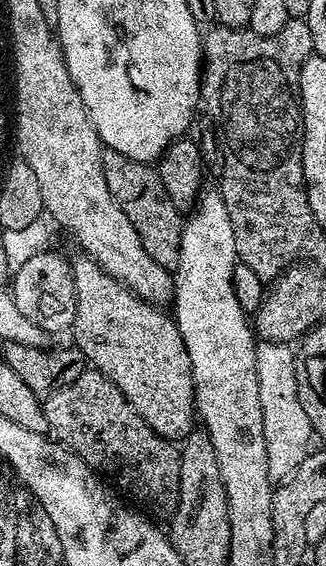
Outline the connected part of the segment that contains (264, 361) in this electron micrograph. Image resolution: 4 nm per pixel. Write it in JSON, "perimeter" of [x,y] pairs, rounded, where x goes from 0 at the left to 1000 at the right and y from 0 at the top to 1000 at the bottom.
{"perimeter":[[[798,606],[788,615],[782,652],[794,663],[794,708],[807,733],[807,765],[819,783],[819,814],[834,850],[853,852],[871,836],[914,820],[911,795],[936,769],[936,746],[911,739],[899,719],[899,675],[893,652],[908,652],[911,636],[893,631],[890,613],[865,608]]]}

